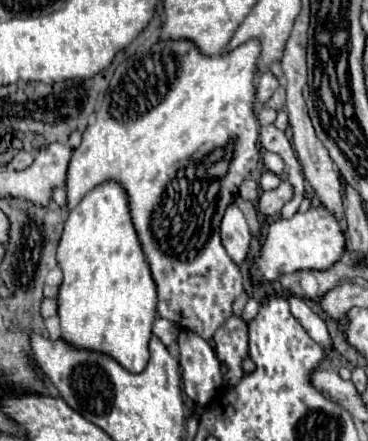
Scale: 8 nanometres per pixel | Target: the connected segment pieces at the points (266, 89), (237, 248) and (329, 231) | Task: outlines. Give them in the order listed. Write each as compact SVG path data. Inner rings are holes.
M264 72L260 76L256 88L258 88L258 100L266 102L272 96L272 92L278 88L278 80L276 80L276 76L272 72Z
M236 204L228 206L228 210L222 218L220 236L222 236L224 248L226 248L228 256L234 260L234 264L242 264L248 256L252 236L250 236L248 224L244 220L244 214L238 210Z
M324 206L310 208L308 212L296 212L290 220L278 218L270 224L260 258L252 268L252 278L260 282L274 282L280 274L290 274L296 270L328 270L344 256L344 252L346 234L342 222Z

